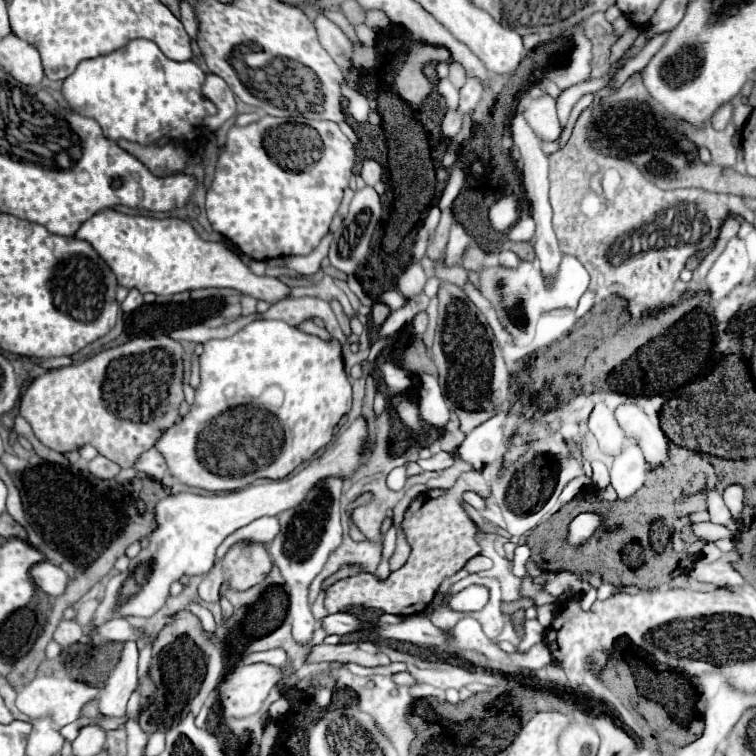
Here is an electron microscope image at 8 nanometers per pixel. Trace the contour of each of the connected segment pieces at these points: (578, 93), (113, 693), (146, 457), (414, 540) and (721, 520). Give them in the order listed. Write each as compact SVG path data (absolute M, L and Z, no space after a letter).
M604 76L604 78L594 78L594 80L588 80L588 82L574 84L574 86L570 86L568 90L564 90L564 92L560 94L556 108L558 108L558 118L560 118L562 128L568 124L568 116L570 116L570 110L574 108L574 104L576 104L584 94L598 92L606 82L608 82L608 76Z
M126 642L122 658L106 680L98 708L106 716L122 716L126 712L126 702L136 688L136 666L138 666L138 648L136 642Z
M150 448L146 454L142 454L142 458L138 458L138 462L136 462L134 468L138 472L154 478L154 480L162 480L164 474L168 472L166 460L164 460L164 456L156 448Z
M428 490L420 494L406 510L402 520L404 536L412 548L406 564L386 580L380 580L376 574L360 572L356 576L334 582L326 590L326 610L342 612L348 606L366 606L378 608L390 614L418 614L432 602L438 586L444 578L456 574L472 556L480 554L476 542L476 524L462 508L462 496L454 490Z
M714 488L714 490L706 490L706 502L708 502L708 512L710 512L710 520L716 522L716 524L726 524L732 534L738 534L742 524L740 520L732 520L724 500L722 500L722 494Z

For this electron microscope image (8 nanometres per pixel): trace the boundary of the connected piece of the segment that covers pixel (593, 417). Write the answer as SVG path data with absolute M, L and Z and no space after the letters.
M604 402L594 404L588 418L588 428L596 436L602 452L620 452L622 438L624 438L622 428L618 426L612 410Z

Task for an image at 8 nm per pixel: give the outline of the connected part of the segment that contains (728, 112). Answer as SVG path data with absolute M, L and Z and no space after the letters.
M726 104L726 106L720 106L720 108L716 110L714 118L712 118L712 126L714 126L716 130L722 130L722 128L726 128L726 124L730 122L730 116L732 116L732 106L730 106L730 104Z

